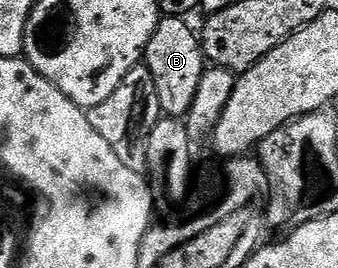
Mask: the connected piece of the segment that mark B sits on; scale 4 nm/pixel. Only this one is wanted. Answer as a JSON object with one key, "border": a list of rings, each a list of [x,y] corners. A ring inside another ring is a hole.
{"border":[[[180,17],[161,18],[152,40],[146,44],[146,66],[154,77],[160,110],[168,117],[184,117],[188,114],[206,68],[204,49],[197,32],[192,32],[184,22]]]}

